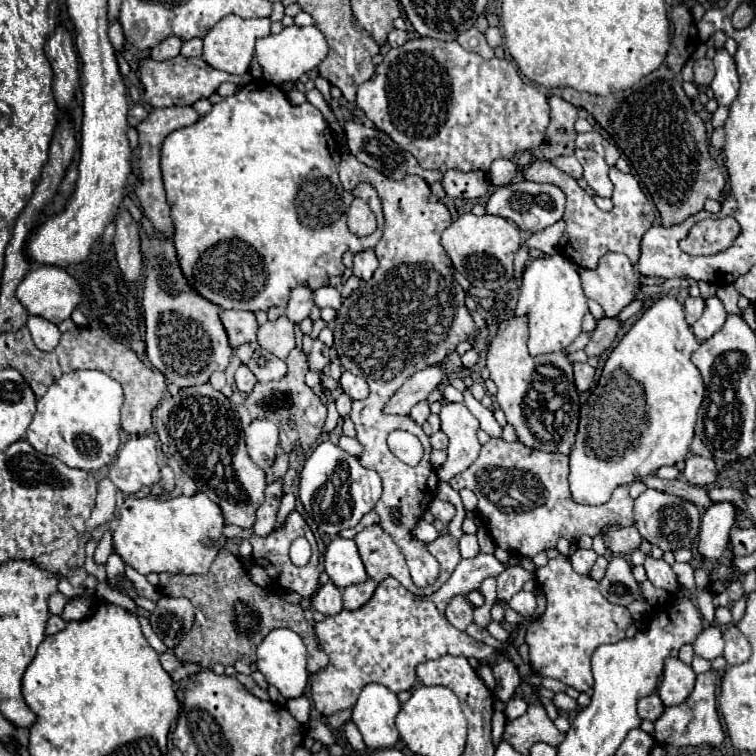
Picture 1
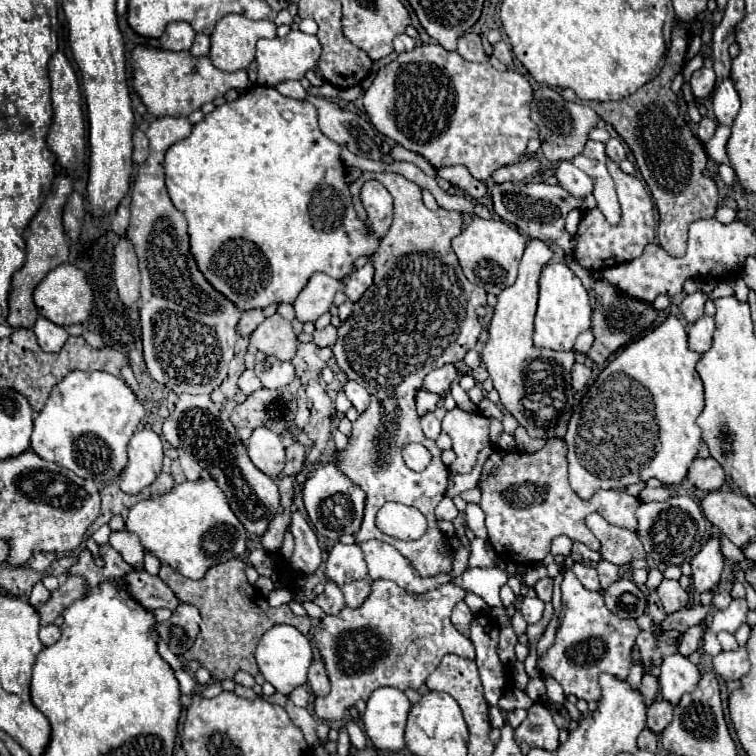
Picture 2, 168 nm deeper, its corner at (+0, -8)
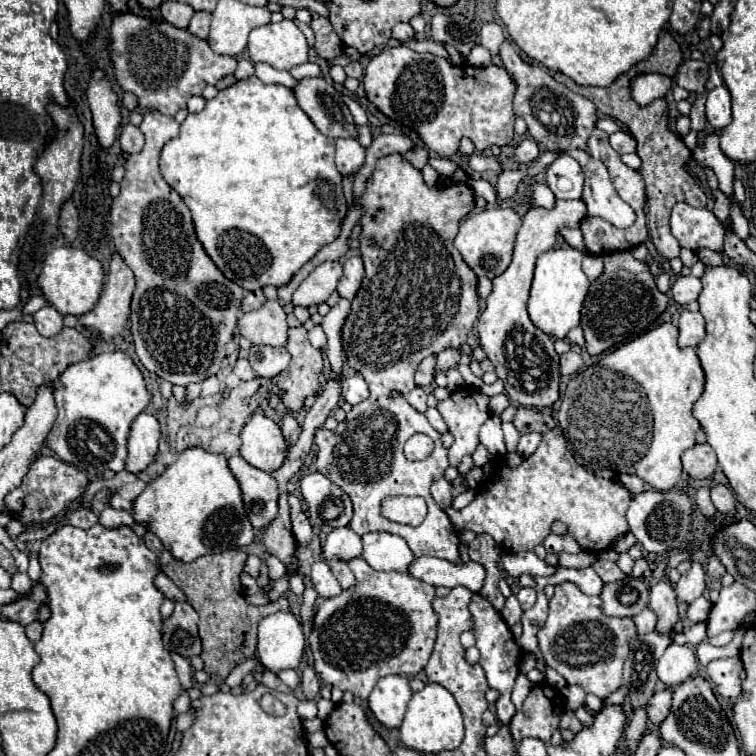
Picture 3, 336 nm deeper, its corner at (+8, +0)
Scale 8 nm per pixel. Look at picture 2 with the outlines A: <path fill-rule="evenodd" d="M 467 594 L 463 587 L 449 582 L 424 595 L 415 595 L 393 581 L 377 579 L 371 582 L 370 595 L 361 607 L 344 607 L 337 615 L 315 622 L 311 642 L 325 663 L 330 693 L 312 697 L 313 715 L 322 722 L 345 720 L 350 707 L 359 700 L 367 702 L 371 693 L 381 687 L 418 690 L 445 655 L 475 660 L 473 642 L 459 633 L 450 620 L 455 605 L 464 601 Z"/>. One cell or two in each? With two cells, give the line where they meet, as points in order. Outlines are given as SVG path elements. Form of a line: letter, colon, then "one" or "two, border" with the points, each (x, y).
A: one

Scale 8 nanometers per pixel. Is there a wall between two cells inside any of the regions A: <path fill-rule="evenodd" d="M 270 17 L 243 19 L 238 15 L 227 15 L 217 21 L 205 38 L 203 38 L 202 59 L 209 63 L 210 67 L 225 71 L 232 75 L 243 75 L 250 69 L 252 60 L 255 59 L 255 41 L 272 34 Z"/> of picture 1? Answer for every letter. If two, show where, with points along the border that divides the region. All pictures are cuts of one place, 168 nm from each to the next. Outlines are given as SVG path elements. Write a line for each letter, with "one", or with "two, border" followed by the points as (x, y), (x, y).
A: one

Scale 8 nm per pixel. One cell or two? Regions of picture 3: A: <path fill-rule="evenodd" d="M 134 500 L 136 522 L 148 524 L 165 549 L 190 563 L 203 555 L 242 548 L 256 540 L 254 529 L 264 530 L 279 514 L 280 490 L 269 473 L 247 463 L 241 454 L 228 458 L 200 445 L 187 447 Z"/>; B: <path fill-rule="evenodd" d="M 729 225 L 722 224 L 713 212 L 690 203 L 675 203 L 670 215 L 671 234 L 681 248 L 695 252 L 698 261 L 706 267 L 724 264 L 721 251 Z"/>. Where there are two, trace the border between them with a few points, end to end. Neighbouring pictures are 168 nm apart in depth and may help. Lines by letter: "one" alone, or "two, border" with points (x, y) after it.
A: two, border (228, 458), (228, 467), (240, 487), (244, 511), (254, 528)
B: two, border (694, 251), (697, 248), (707, 247), (719, 252)

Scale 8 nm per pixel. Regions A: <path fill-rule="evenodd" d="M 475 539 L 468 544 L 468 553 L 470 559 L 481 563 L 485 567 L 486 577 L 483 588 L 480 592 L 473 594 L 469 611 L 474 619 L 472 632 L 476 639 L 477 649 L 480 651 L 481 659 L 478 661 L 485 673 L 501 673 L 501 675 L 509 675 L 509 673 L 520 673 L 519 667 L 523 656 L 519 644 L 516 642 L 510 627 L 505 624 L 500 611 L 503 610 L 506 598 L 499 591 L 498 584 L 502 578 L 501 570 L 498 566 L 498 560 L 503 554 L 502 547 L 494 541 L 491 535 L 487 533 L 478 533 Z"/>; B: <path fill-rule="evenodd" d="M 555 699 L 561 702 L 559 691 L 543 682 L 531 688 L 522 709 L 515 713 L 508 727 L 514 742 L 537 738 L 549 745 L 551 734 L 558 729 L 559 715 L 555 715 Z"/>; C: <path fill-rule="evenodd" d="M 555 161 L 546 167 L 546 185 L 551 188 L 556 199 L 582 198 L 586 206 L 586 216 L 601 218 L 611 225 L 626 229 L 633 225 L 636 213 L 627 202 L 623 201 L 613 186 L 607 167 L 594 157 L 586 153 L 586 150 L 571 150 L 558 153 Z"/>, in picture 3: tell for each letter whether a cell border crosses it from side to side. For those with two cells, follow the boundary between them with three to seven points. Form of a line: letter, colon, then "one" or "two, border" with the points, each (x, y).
A: two, border (479, 594), (482, 594), (499, 611)
B: one
C: two, border (568, 153), (577, 161), (583, 175), (582, 197)

